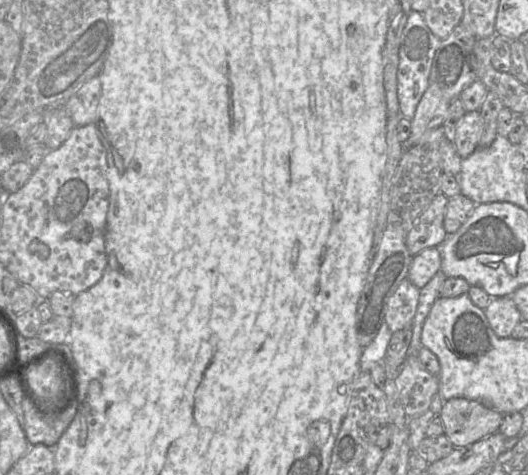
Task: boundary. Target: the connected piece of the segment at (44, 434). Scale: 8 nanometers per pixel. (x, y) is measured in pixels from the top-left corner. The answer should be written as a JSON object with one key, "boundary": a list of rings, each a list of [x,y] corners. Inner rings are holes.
{"boundary":[[[25,398],[22,406],[24,410],[23,429],[30,446],[45,445],[52,449],[68,429],[78,411],[78,403],[75,402],[64,413],[52,418],[38,414]]]}

